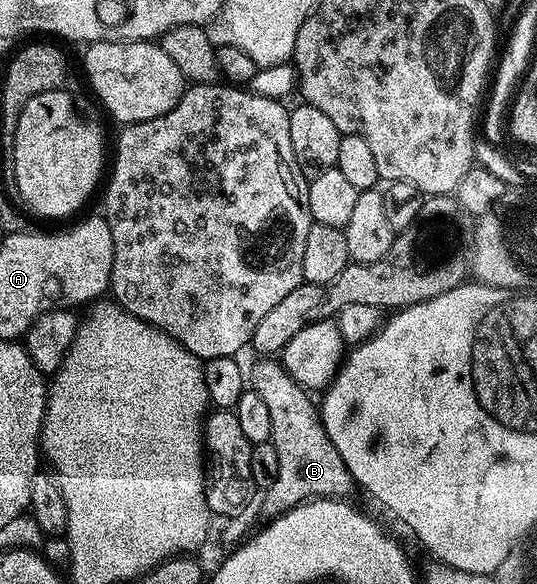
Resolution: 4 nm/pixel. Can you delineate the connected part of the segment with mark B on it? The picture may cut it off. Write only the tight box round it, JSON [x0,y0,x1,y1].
[249,356,353,516]

